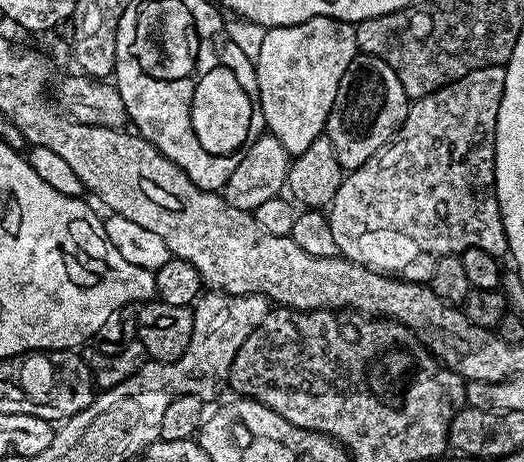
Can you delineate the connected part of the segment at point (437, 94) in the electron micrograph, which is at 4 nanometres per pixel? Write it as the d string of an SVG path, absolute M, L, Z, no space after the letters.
M506 66L486 67L477 69L425 97L414 100L407 108L405 121L399 126L398 133L392 137L387 146L382 147L369 161L365 161L360 167L354 168L350 173L344 174L341 189L337 189L335 200L329 204L329 218L332 225L334 240L339 246L339 254L342 258L352 259L360 263L362 267L370 267L372 271L390 273L395 277L414 276L415 267L423 263L426 255L431 255L432 260L437 260L443 255L459 255L465 249L476 247L485 249L485 253L496 257L508 254L507 234L501 217L501 209L495 192L495 146L497 145L497 113L501 109L501 97L505 89Z

